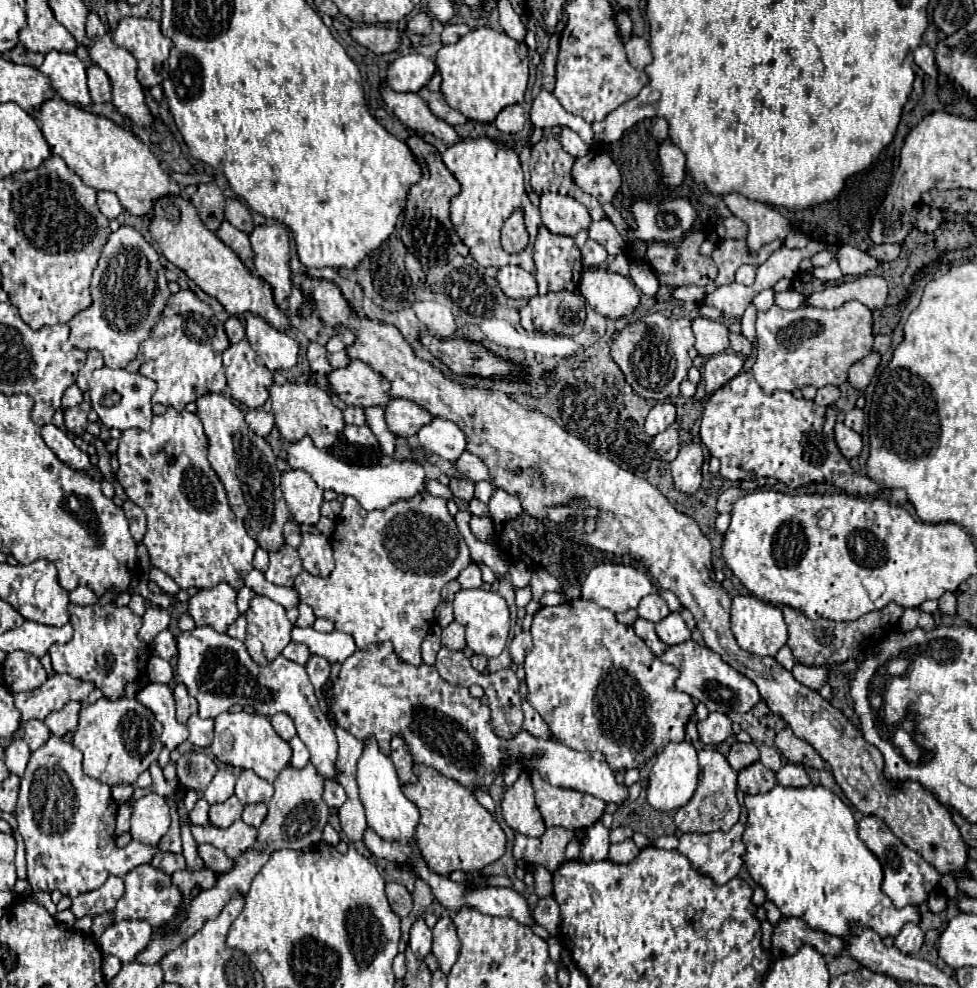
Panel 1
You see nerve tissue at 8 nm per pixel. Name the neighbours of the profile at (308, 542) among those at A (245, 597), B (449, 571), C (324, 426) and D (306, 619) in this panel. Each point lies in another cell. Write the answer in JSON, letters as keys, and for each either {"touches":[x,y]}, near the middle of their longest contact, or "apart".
{"A":"apart","B":{"touches":[333,561]},"C":"apart","D":"apart"}

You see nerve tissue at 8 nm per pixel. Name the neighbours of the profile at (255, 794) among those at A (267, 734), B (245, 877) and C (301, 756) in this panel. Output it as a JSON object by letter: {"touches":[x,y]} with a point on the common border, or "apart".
{"A":{"touches":[256,774]},"B":{"touches":[272,795]},"C":"apart"}

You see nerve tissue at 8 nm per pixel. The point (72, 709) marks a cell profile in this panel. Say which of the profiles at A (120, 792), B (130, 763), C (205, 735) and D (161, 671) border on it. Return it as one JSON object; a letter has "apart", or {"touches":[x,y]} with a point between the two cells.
{"A":"apart","B":{"touches":[77,718]},"C":"apart","D":"apart"}

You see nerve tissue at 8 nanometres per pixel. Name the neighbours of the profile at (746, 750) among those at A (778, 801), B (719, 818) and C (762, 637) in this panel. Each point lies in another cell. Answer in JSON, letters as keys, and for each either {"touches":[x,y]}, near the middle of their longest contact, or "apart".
{"A":"apart","B":{"touches":[730,765]},"C":"apart"}

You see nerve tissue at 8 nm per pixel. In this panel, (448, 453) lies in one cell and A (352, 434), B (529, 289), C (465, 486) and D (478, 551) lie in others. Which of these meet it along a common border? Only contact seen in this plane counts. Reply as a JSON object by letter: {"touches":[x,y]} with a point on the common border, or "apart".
{"A":"apart","B":"apart","C":"apart","D":"apart"}

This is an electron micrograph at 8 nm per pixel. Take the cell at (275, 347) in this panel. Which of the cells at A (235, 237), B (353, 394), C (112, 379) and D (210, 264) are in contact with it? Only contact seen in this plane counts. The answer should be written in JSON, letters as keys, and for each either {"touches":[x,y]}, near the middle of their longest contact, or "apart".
{"A":"apart","B":"apart","C":"apart","D":{"touches":[265,320]}}

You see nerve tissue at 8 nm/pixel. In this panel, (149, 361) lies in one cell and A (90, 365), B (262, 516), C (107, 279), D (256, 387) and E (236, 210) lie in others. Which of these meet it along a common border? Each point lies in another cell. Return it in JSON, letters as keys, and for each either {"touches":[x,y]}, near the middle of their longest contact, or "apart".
{"A":"apart","B":{"touches":[210,392]},"C":{"touches":[154,326]},"D":{"touches":[224,368]},"E":"apart"}

